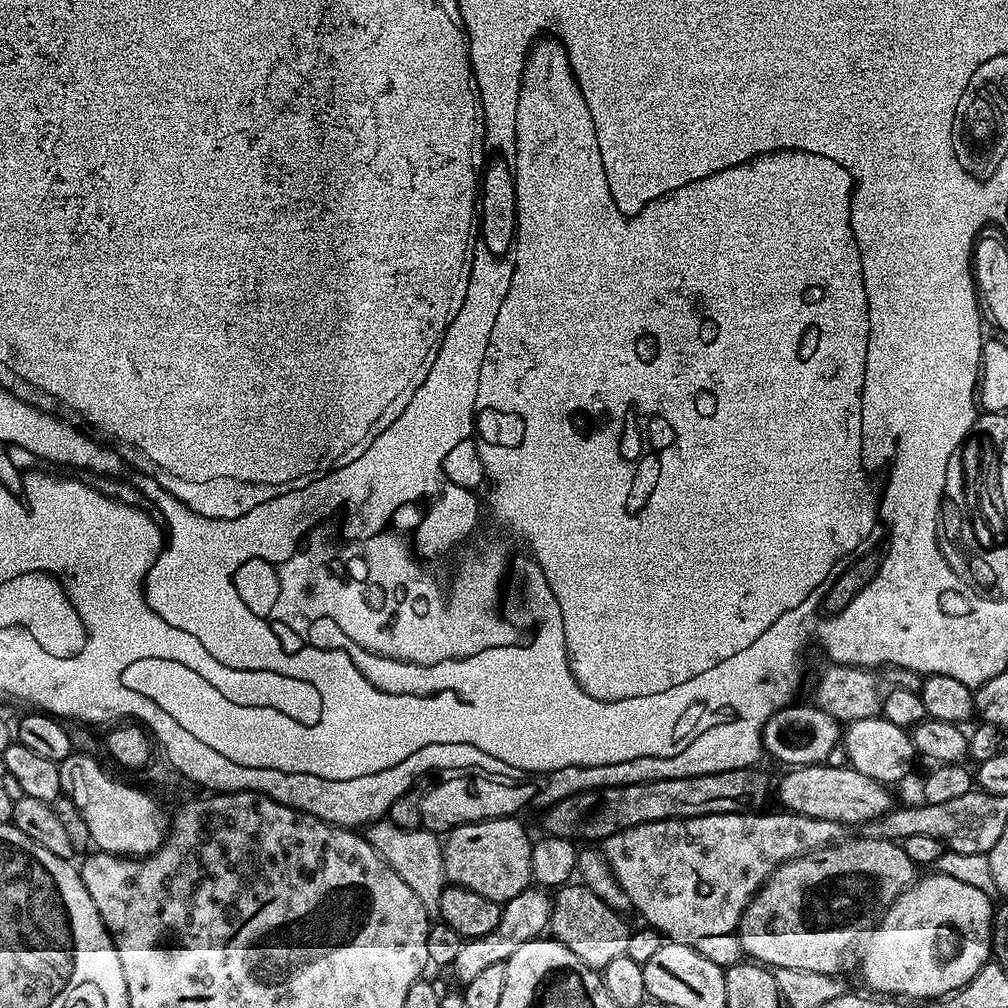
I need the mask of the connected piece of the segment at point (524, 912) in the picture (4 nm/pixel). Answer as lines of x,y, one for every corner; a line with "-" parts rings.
529,886
501,907
498,926
494,926
490,934
465,939
458,950
458,958
454,958
450,965
450,972
460,979
461,985
468,984
481,970
486,970
489,966
504,964
510,954
518,950
518,946
523,946
531,940
539,940
545,935
552,918
552,900
547,894
549,893
543,887

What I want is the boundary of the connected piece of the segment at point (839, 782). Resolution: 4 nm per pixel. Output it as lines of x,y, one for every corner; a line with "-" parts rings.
827,762
820,764
807,764
804,767
793,767
784,776
780,788
784,791
783,807
797,816
809,816
815,820
832,820
835,824
847,826
847,824
862,824
866,820
879,821
885,812
891,812
894,807
892,796
885,785
878,783
874,778
854,770
850,766
832,768

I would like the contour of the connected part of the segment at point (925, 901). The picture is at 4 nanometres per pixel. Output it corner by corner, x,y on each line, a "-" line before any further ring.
933,874
917,879
911,888
899,896
893,904
887,905
883,909
884,924
880,924
868,936
868,941
864,944
864,953
860,956
860,976
869,984
871,991
876,994
887,994
897,998
906,1000
935,1000
938,996
947,996
950,992
957,992
966,982
970,982
970,978
974,976
983,966
989,963
990,953
992,950
992,910
994,907
990,897
980,889
975,889
974,886
966,885
956,878
944,876
941,874

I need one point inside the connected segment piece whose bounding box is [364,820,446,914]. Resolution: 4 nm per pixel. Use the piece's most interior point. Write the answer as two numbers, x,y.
417,855

